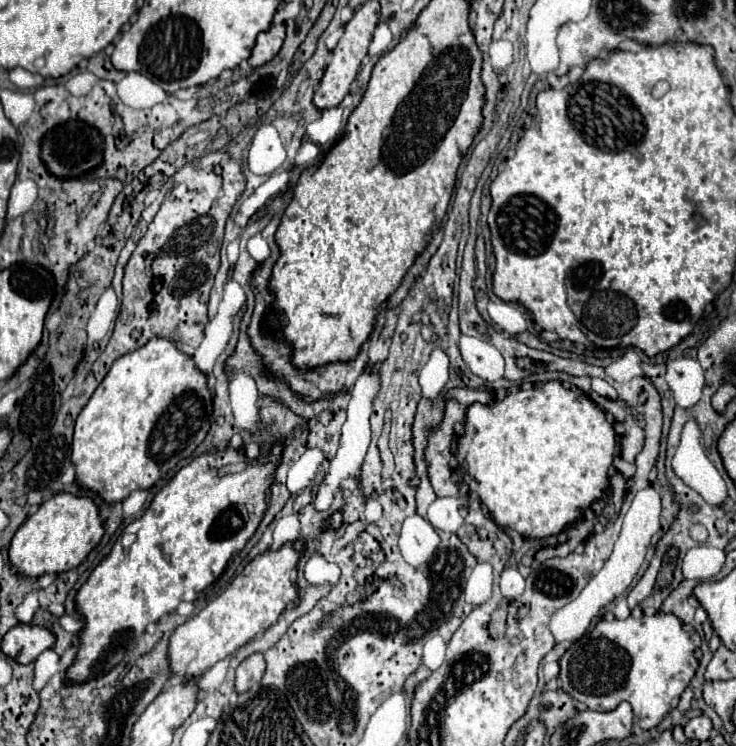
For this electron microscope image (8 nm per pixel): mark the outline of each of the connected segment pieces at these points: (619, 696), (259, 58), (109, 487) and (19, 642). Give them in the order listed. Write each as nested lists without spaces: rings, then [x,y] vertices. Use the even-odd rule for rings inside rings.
[[[665,612],[641,616],[639,620],[633,616],[625,620],[599,620],[589,634],[563,654],[559,662],[561,688],[571,698],[599,712],[613,710],[619,702],[627,700],[633,706],[633,722],[651,730],[677,708],[681,692],[697,670],[693,652],[699,644],[701,638],[693,628],[689,632],[677,616]]]
[[[273,24],[267,32],[261,32],[255,40],[255,46],[251,50],[251,56],[249,56],[249,66],[251,68],[257,68],[257,66],[263,66],[267,64],[269,60],[273,60],[281,48],[285,40],[285,26],[283,24]]]
[[[151,338],[145,346],[115,360],[91,400],[79,412],[71,446],[75,482],[99,494],[107,504],[125,500],[133,490],[149,490],[203,442],[211,424],[211,410],[213,394],[207,388],[207,376],[195,368],[193,358],[179,352],[171,340]]]
[[[17,624],[3,636],[1,650],[5,656],[13,658],[15,662],[29,664],[53,644],[55,644],[55,636],[47,628],[31,626],[31,624]]]

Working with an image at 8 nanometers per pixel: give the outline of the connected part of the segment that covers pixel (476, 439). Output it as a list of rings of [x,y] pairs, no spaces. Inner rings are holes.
[[[551,380],[551,382],[545,382],[541,388],[509,392],[503,400],[497,400],[497,402],[491,402],[491,404],[479,404],[479,402],[471,404],[467,408],[467,414],[465,414],[465,432],[457,440],[455,458],[459,460],[459,464],[463,464],[465,472],[471,478],[471,482],[469,482],[471,490],[479,494],[481,502],[487,506],[495,524],[499,524],[503,528],[517,530],[525,538],[545,538],[545,536],[559,534],[565,526],[579,520],[583,516],[583,510],[587,510],[597,498],[601,498],[603,492],[609,490],[609,470],[611,470],[611,464],[613,464],[615,446],[617,446],[615,444],[615,432],[613,432],[613,426],[605,420],[603,410],[595,402],[591,402],[585,394],[581,394],[579,390],[569,390],[559,380]]]

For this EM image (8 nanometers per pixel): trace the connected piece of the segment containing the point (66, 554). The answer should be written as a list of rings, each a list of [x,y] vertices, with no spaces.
[[[69,492],[55,494],[45,500],[39,510],[29,516],[15,532],[9,546],[9,564],[23,576],[39,578],[43,574],[61,574],[79,566],[85,556],[99,544],[103,536],[103,520],[91,498],[77,498]]]

